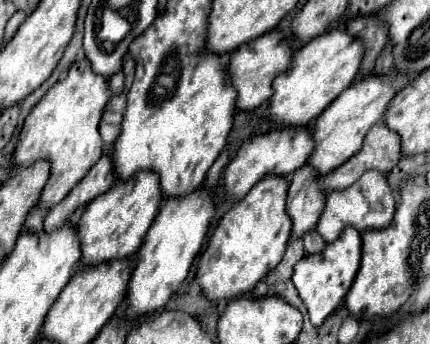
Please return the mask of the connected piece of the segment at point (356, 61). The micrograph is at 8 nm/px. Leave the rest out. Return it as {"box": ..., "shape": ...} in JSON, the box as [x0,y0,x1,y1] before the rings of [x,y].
{"box":[270,27,360,125],"shape":[[[344,27],[330,29],[308,41],[294,53],[292,67],[274,79],[274,95],[270,99],[270,117],[282,125],[308,125],[316,119],[360,71],[360,43],[348,35]]]}

